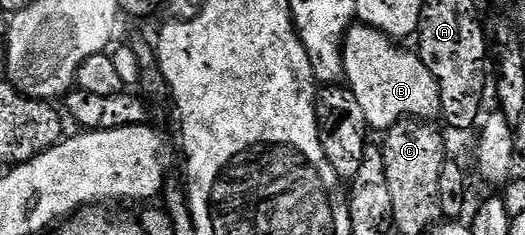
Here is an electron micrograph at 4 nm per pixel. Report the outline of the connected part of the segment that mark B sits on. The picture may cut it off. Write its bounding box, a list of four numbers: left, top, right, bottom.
[344,25,440,133]

